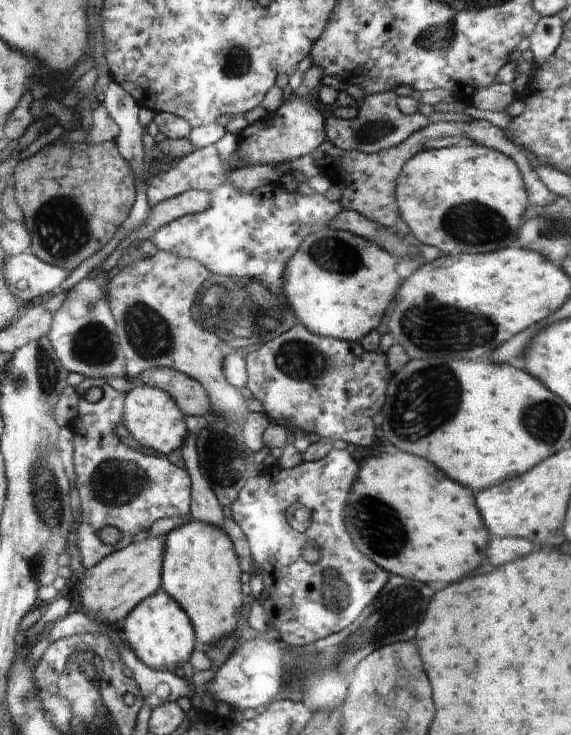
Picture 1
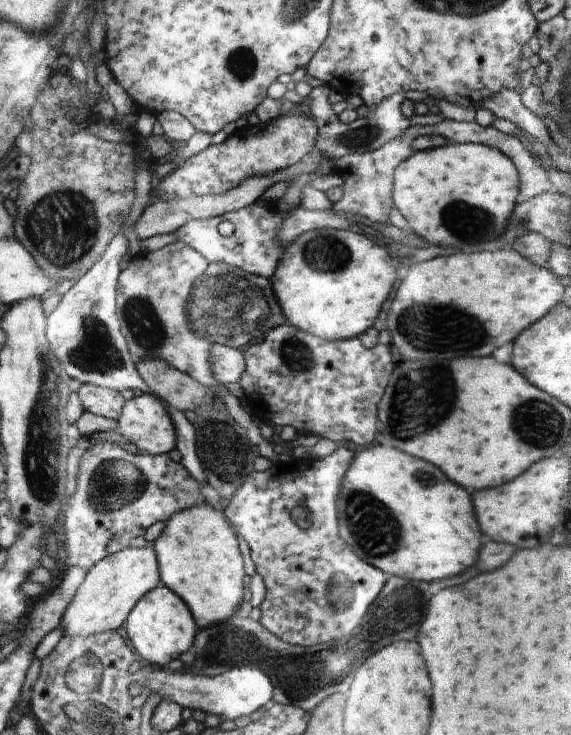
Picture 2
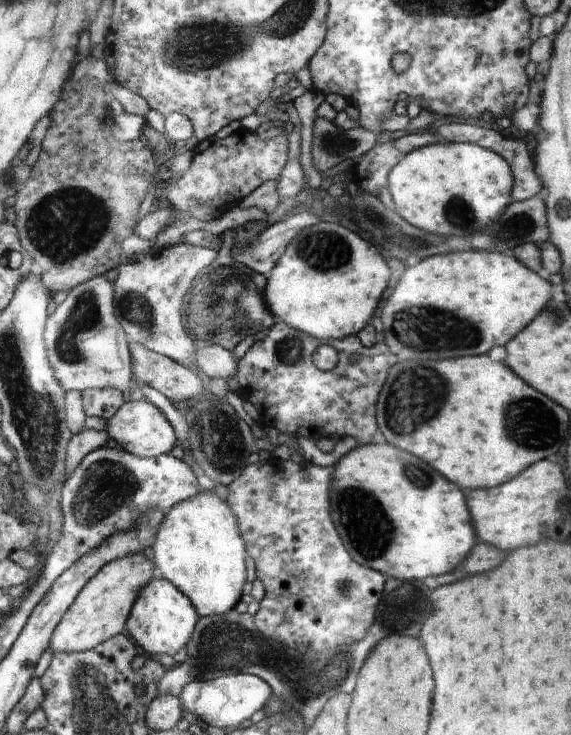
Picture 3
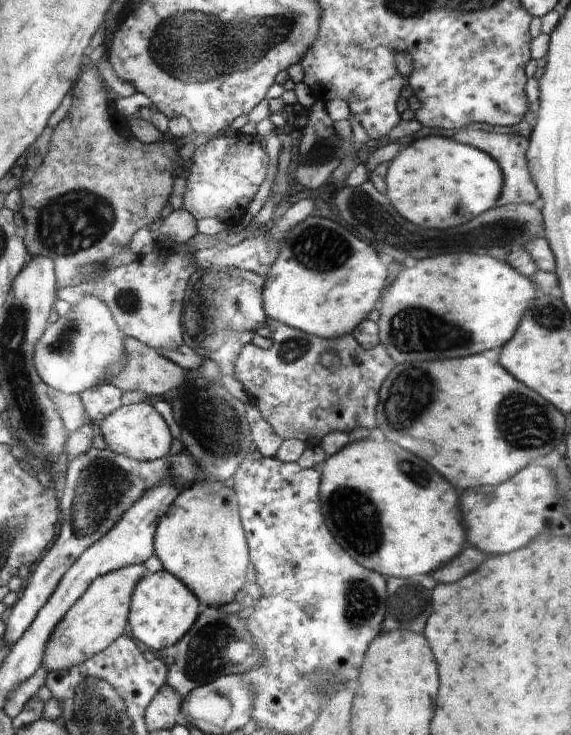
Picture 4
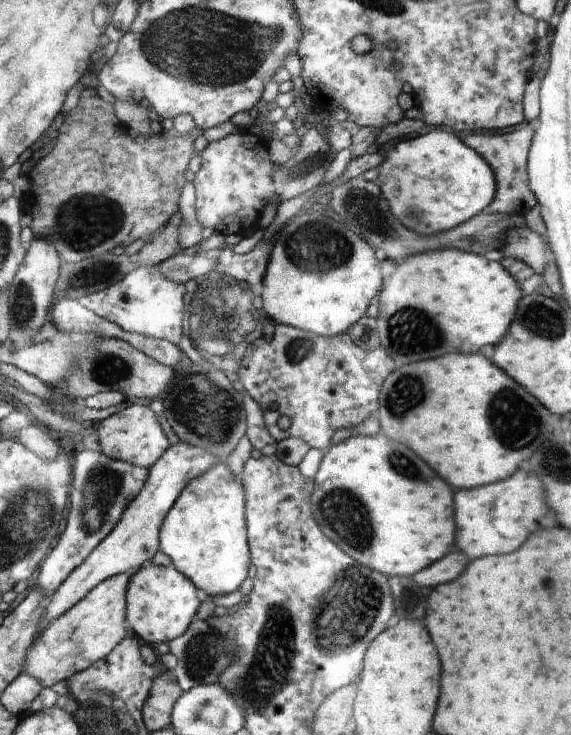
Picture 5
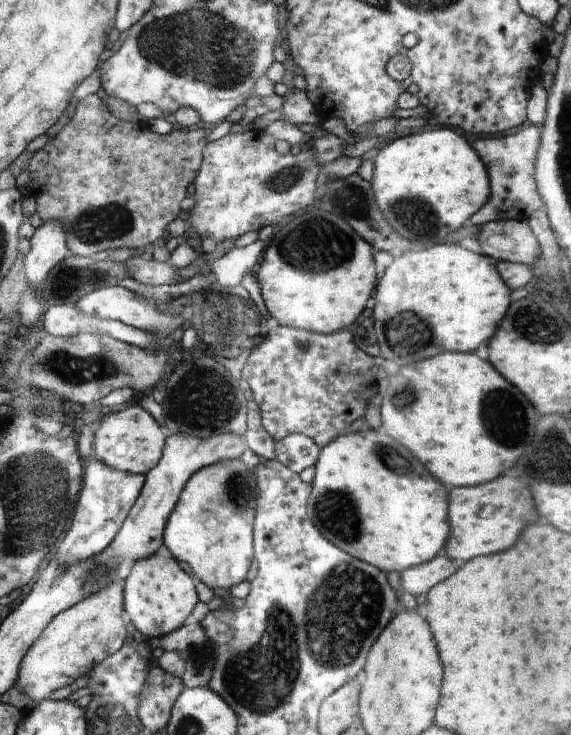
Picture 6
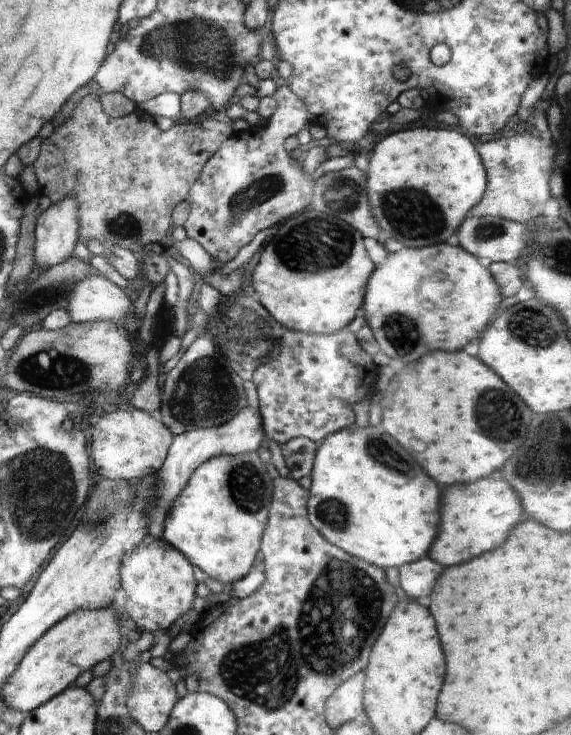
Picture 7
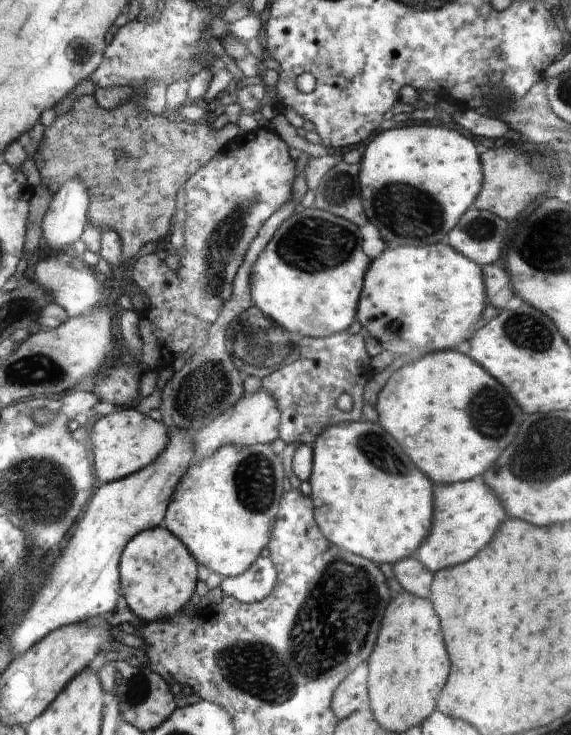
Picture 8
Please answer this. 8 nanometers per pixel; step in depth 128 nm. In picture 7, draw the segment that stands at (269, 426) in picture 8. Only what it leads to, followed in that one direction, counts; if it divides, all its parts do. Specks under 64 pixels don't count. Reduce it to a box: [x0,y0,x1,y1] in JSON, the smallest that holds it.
[149,405,266,538]

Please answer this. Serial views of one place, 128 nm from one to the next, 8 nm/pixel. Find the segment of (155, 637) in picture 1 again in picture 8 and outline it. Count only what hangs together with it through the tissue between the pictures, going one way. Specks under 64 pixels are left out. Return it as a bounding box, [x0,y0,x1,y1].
[121,527,196,623]

